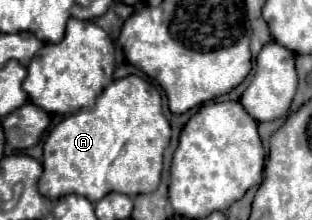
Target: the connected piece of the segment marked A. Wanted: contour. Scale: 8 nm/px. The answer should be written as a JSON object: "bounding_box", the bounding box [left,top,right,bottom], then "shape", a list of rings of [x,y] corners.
{"bounding_box":[39,76,171,202],"shape":[[[139,76],[113,80],[99,94],[93,108],[69,114],[49,132],[43,146],[43,173],[39,180],[39,192],[51,200],[65,194],[81,194],[91,202],[101,200],[109,192],[119,192],[127,196],[155,192],[161,180],[163,152],[170,138],[171,126],[163,114],[157,88]]]}

